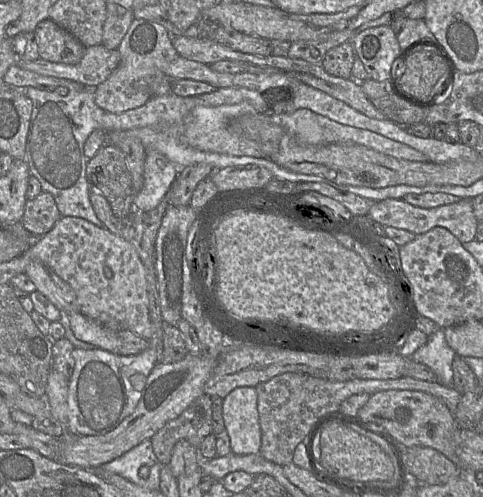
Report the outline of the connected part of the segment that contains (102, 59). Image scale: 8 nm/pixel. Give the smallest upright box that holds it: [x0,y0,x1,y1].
[17,45,120,88]

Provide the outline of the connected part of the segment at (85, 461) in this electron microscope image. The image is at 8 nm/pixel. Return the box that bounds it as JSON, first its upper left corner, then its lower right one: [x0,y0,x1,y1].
[56,354,218,469]

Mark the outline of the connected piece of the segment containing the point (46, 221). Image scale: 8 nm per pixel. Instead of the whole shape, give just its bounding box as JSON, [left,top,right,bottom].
[21,192,61,236]

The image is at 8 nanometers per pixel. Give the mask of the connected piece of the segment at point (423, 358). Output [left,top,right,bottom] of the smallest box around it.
[411,329,455,387]

